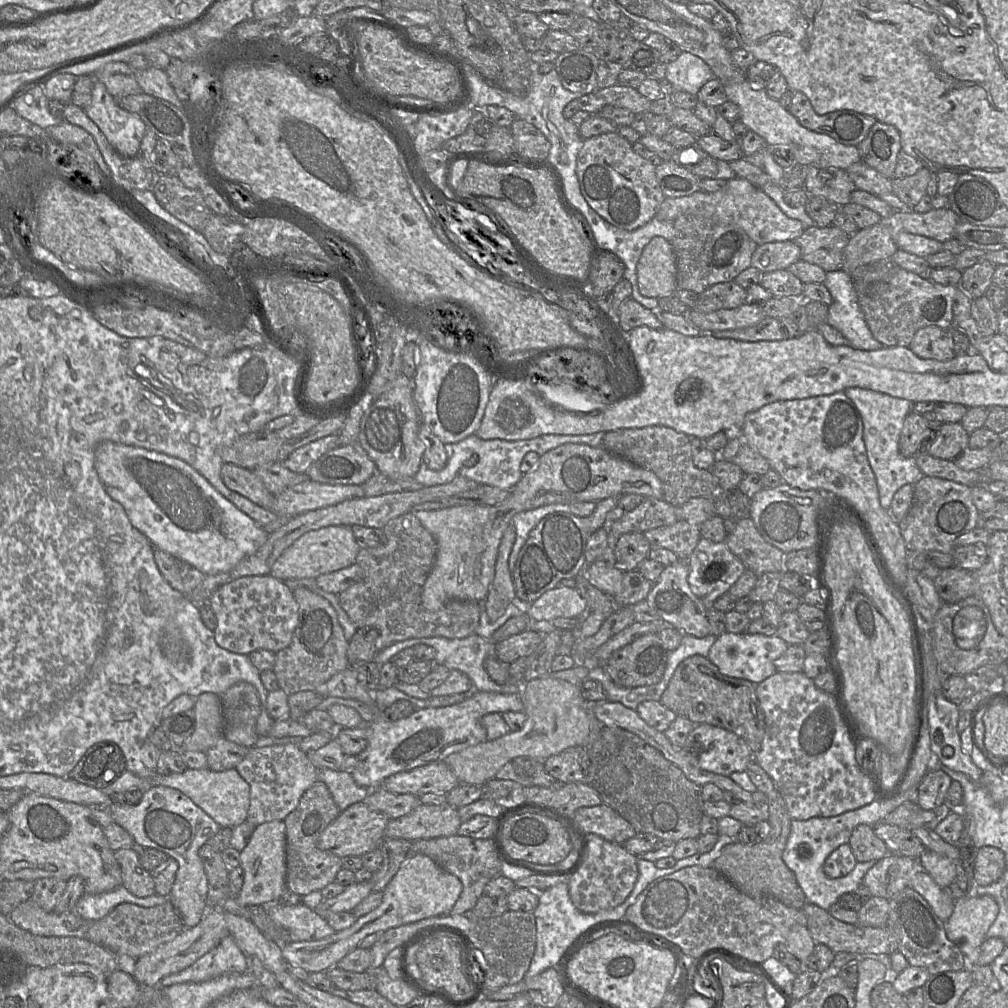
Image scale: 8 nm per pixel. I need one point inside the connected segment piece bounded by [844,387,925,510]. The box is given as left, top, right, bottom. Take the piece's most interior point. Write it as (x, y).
(883, 416)

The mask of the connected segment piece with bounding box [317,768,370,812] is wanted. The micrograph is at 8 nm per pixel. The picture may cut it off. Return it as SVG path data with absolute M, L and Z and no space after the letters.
M318 768L318 780L328 787L335 803L342 812L350 805L362 802L370 790L359 786L352 775L342 770Z

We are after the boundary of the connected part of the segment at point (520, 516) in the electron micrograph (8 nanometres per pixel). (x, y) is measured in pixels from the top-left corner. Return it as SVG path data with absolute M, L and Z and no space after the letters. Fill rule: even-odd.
M553 503L553 504L548 504L544 506L540 506L538 508L532 509L532 510L527 510L527 511L522 511L517 514L515 514L511 520L511 523L514 525L515 530L516 530L516 538L515 542L513 544L513 547L511 549L511 553L509 555L509 569L511 570L512 573L512 579L513 579L513 570L515 567L515 563L518 557L518 554L526 542L528 535L530 531L547 515L555 513L555 512L566 512L566 513L571 513L570 508L567 504L563 503Z

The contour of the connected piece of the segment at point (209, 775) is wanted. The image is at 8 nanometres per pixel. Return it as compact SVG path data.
M187 768L182 773L170 775L155 773L151 778L141 778L130 771L125 771L102 791L107 795L124 793L130 789L141 789L145 792L153 786L166 786L179 790L219 824L221 828L234 828L247 820L250 805L250 786L234 768L222 772L215 772L209 768L199 770Z

